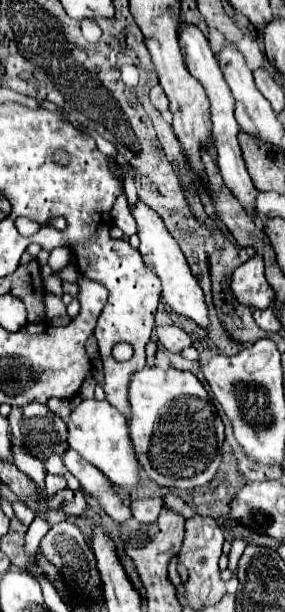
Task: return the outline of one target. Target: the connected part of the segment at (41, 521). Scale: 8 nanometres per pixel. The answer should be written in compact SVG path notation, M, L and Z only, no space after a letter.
M35 513L35 519L33 523L29 525L29 531L27 531L27 537L25 537L25 549L27 549L27 555L35 555L37 549L39 549L39 543L41 539L47 535L47 531L51 529L49 521L47 521L47 513Z

